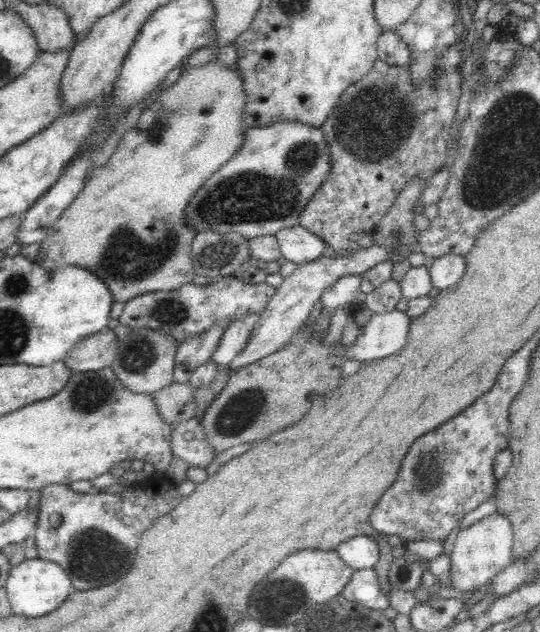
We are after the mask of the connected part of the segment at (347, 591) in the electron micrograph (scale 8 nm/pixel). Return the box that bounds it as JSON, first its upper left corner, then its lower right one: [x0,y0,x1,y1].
[340,568,389,610]

